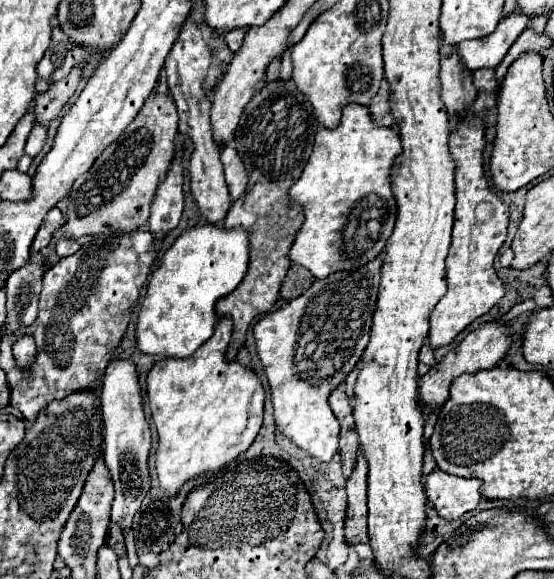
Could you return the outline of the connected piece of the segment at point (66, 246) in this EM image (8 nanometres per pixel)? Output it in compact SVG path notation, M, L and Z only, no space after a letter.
M62 239L62 243L58 243L58 247L56 247L56 255L68 257L68 255L74 255L78 249L80 249L80 245L76 239Z

